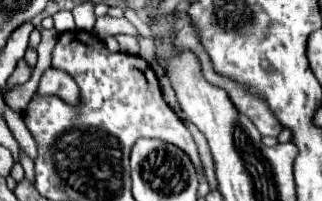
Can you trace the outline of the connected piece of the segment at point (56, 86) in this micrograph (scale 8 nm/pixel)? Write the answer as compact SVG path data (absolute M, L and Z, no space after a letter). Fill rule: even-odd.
M48 69L38 85L38 95L58 95L62 97L68 105L78 105L80 103L80 89L76 81L70 75L64 75L64 71Z

